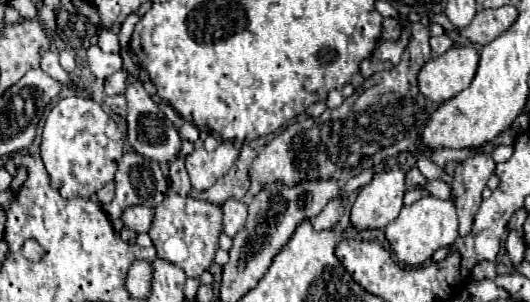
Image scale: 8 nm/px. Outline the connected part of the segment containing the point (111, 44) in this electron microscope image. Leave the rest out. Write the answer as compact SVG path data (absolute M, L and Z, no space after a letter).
M102 30L100 32L100 40L98 40L98 46L104 50L104 52L120 52L120 42L118 42L118 34L112 32L112 30Z

